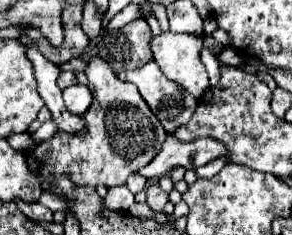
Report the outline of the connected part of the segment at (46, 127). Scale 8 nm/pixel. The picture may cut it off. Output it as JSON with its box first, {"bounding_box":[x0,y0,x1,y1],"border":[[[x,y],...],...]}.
{"bounding_box":[33,122,55,144],"border":[[[45,122],[45,124],[41,124],[41,128],[33,134],[33,140],[39,144],[39,142],[43,142],[43,140],[49,140],[53,134],[55,134],[55,124],[53,124],[53,122]]]}

